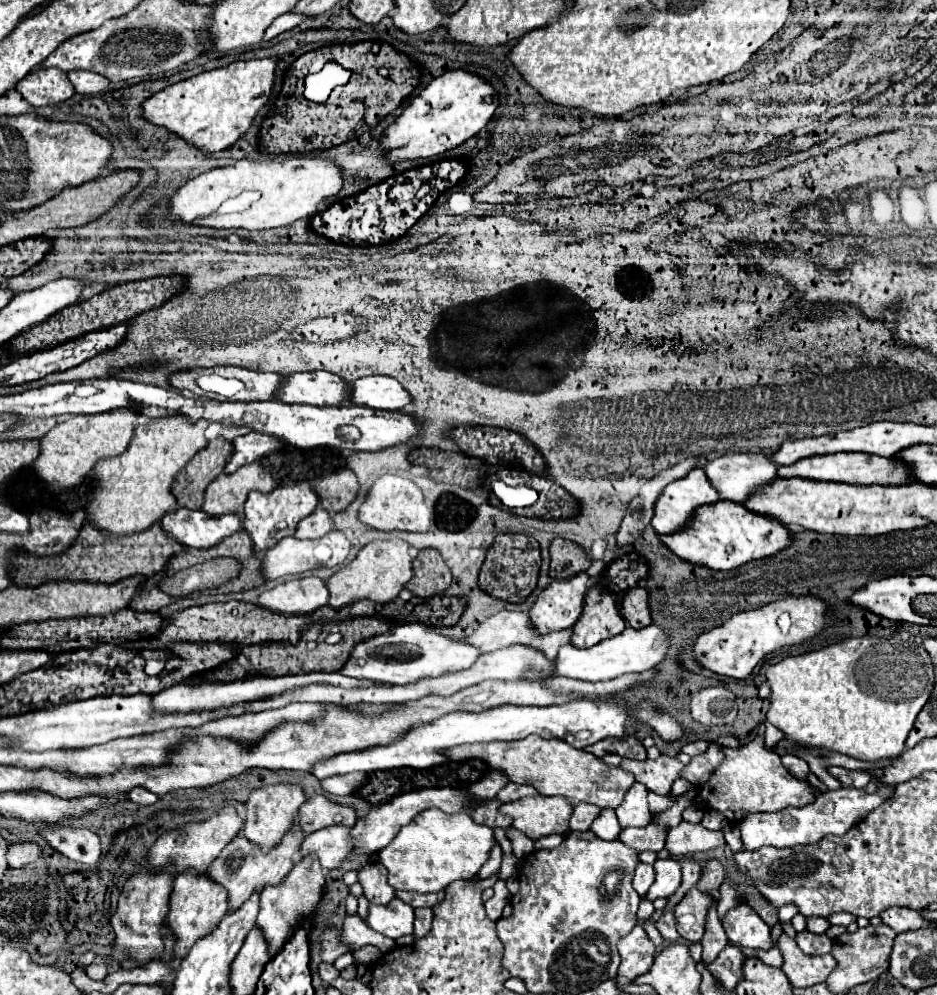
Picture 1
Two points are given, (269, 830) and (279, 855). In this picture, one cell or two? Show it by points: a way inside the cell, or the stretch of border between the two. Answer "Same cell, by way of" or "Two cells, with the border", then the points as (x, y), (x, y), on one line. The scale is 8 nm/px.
Two cells, with the border (241, 833), (253, 845), (260, 846), (262, 850), (270, 851), (282, 841), (284, 834), (296, 821)

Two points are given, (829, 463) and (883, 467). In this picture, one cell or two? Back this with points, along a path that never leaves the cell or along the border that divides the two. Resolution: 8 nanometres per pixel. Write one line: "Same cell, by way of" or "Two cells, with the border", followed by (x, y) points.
Same cell, by way of (842, 472)

